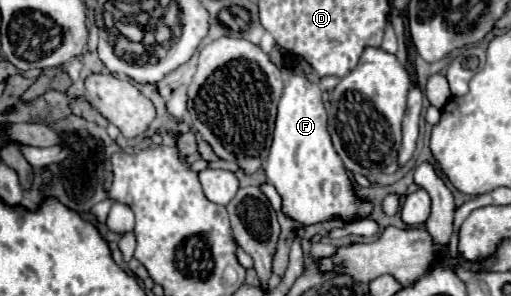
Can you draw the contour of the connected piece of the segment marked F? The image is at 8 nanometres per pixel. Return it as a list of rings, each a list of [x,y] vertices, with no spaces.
[[[291,74],[283,88],[265,174],[267,182],[273,184],[283,198],[283,212],[299,224],[325,222],[335,216],[353,220],[355,216],[367,216],[373,208],[369,202],[355,198],[351,180],[327,132],[327,112],[321,102],[321,90],[303,74]]]

